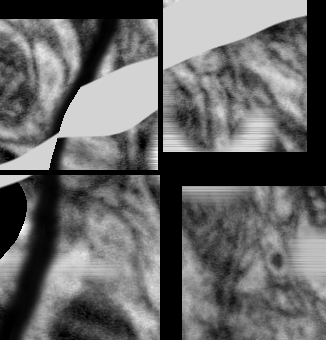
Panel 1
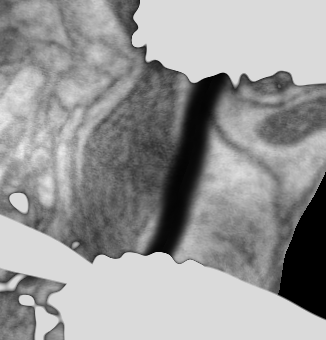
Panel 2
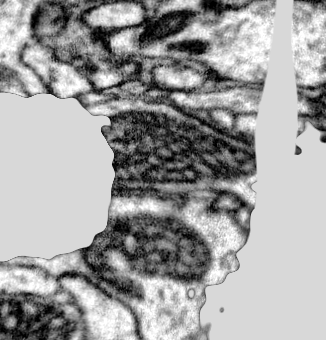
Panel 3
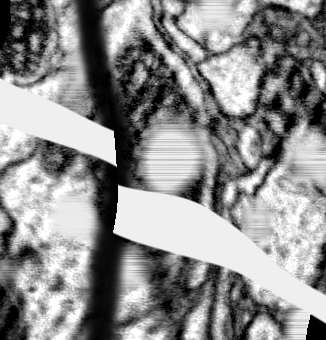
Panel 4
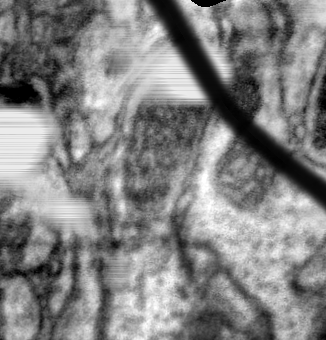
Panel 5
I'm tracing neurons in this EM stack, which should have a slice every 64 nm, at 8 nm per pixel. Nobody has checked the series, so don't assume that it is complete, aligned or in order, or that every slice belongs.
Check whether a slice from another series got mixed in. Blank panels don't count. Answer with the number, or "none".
none

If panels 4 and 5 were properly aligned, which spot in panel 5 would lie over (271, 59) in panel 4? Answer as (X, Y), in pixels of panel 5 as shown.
(77, 47)

